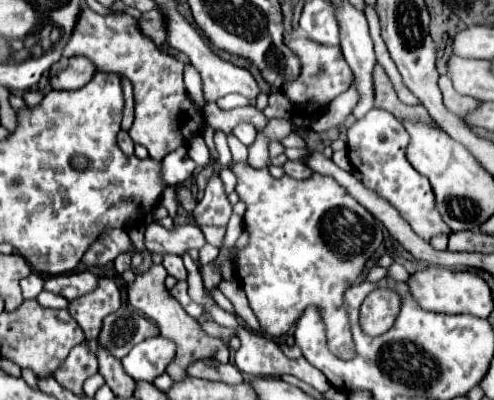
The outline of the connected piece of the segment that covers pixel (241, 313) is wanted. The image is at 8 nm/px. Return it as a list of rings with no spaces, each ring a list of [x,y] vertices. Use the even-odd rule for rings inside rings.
[[[222,280],[219,289],[232,302],[232,304],[234,304],[236,316],[242,318],[244,324],[246,324],[250,330],[254,330],[254,332],[262,332],[262,328],[260,328],[260,324],[258,324],[258,318],[256,318],[254,312],[250,310],[246,294],[238,280],[235,280],[235,282]]]

